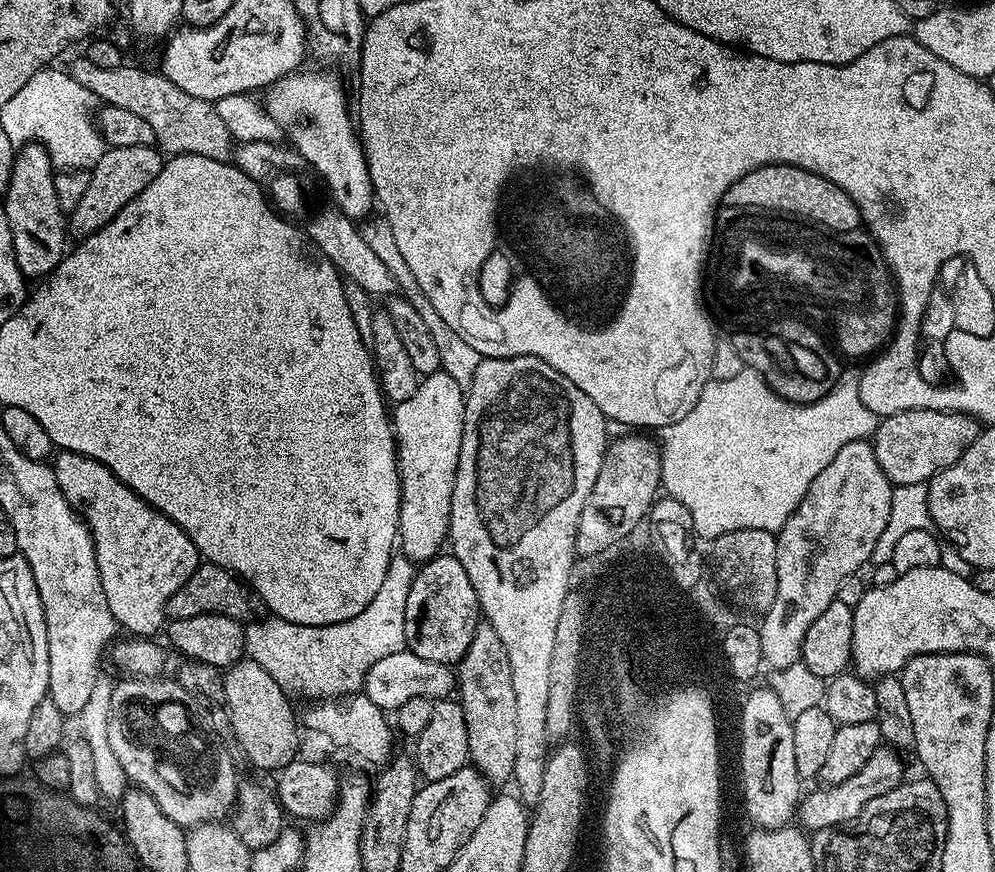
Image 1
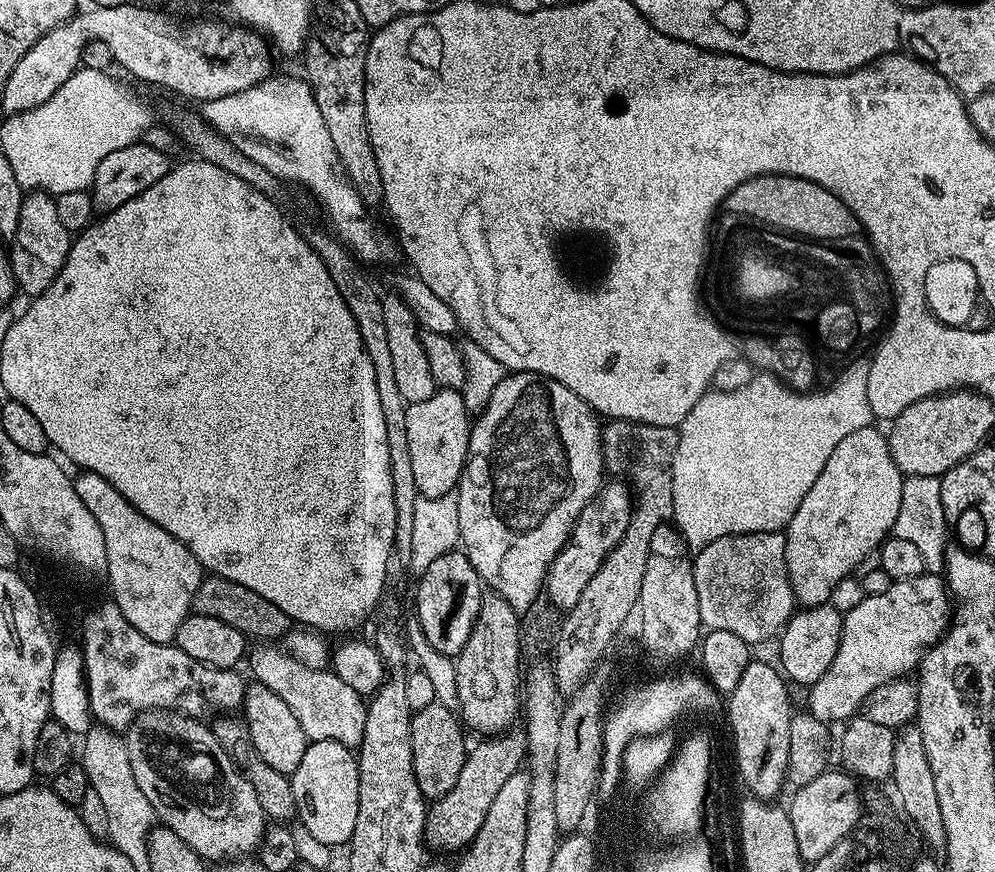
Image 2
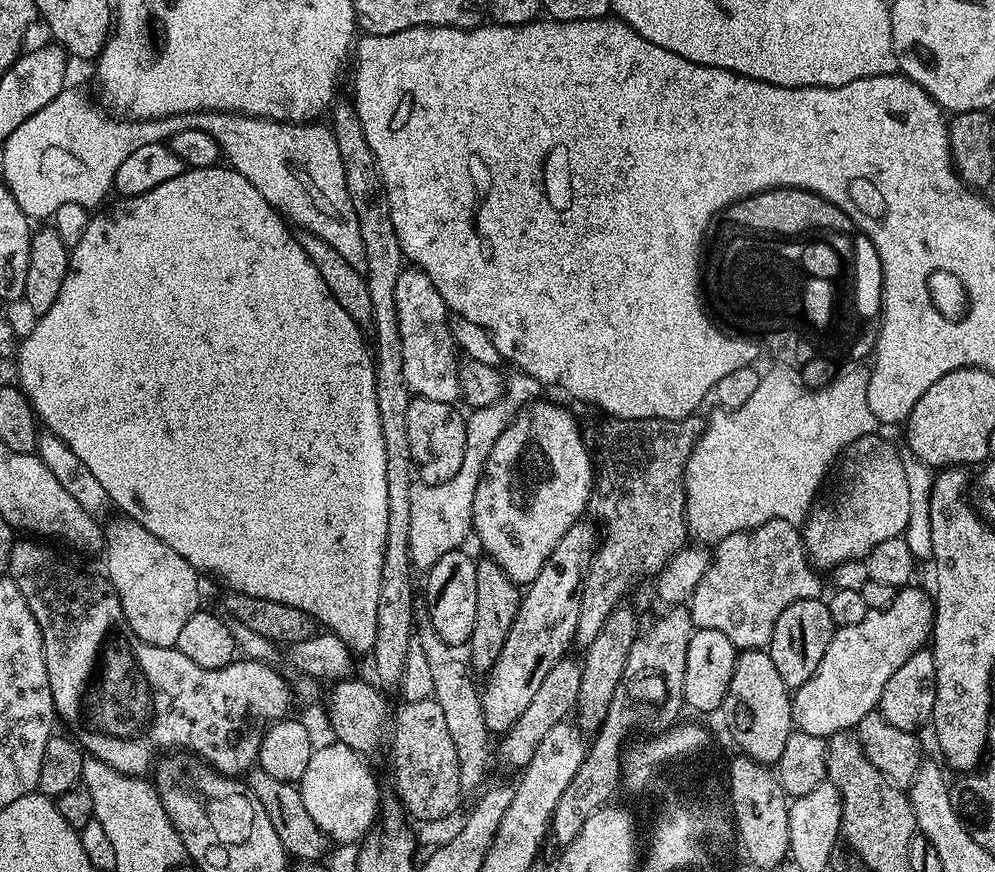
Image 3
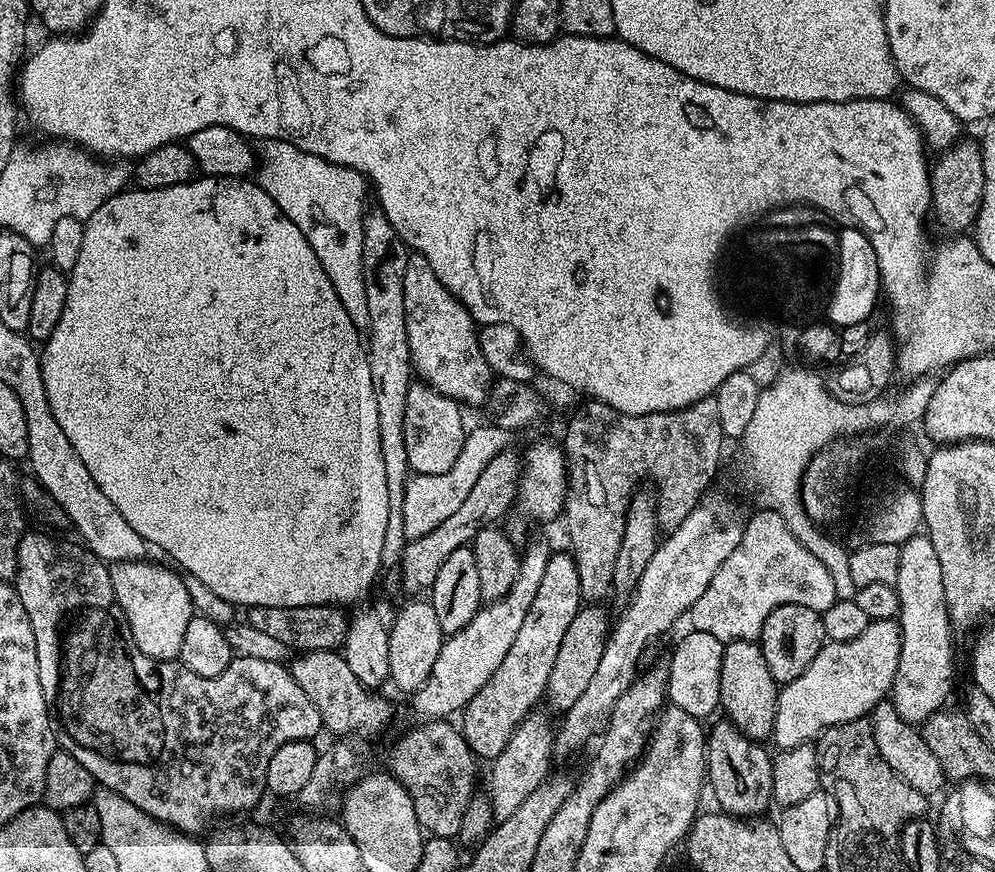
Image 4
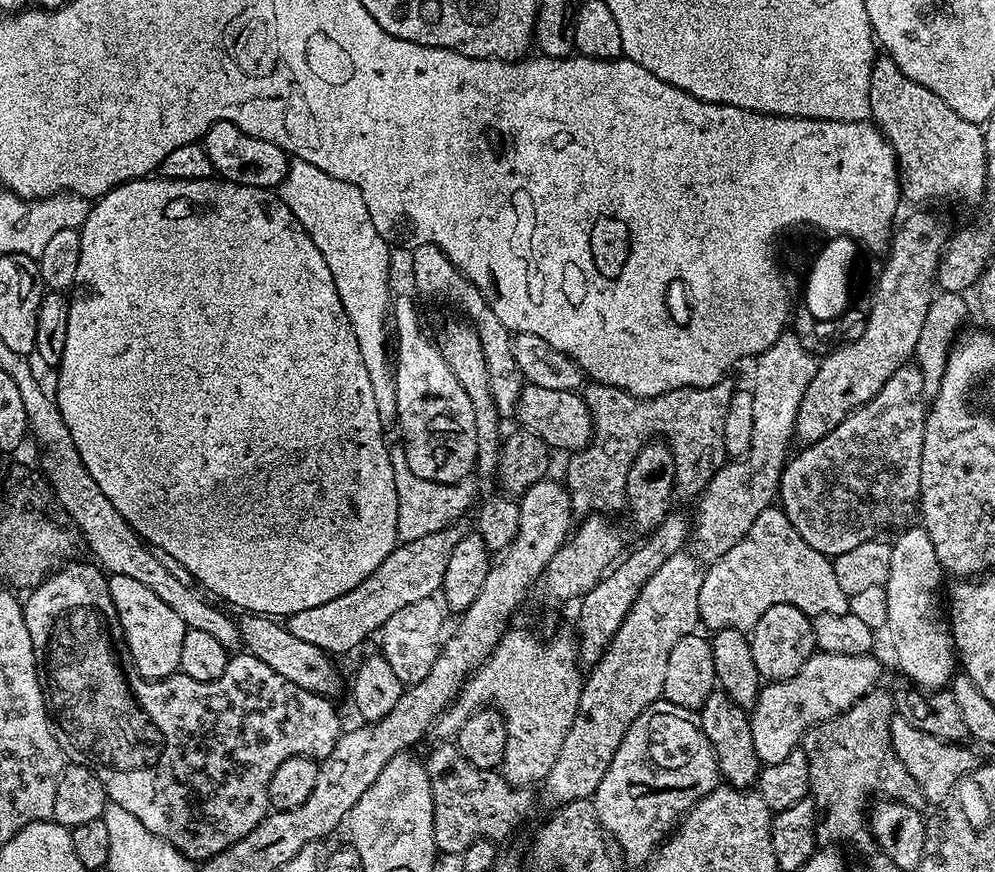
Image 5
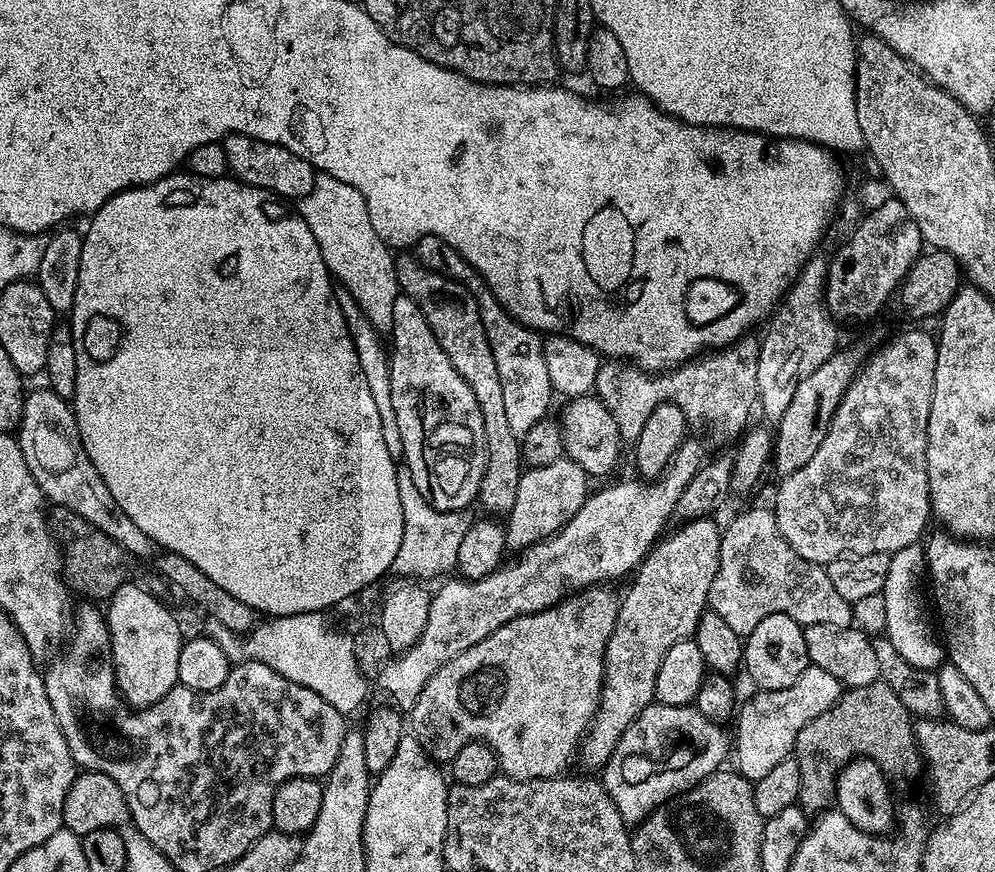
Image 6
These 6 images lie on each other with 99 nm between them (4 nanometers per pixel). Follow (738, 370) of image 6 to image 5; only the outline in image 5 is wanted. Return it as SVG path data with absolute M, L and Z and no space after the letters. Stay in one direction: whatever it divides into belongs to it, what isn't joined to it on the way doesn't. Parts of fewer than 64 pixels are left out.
M725 378L709 388L679 388L666 394L646 397L631 396L626 390L614 386L585 383L582 395L592 419L592 441L579 452L573 452L567 457L568 469L565 470L564 476L562 475L563 483L572 499L573 513L577 517L587 518L593 514L612 514L608 512L616 512L619 508L621 511L626 504L626 474L630 474L630 466L634 463L634 458L638 458L638 450L642 450L642 446L657 438L668 445L674 458L675 495L699 497L710 478L714 478L714 474L718 474L718 470L729 459L722 428L726 426L726 410L730 406L734 391L734 385L730 381L731 379Z

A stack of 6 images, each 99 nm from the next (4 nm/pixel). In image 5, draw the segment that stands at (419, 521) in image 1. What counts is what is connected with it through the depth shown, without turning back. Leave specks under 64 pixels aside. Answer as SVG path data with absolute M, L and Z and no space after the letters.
M431 343L424 344L421 348L404 348L400 352L400 357L394 360L394 389L396 388L396 420L400 423L400 436L402 445L406 452L406 461L410 468L419 478L428 479L430 482L442 484L456 484L460 480L469 479L473 475L476 467L476 451L478 450L478 430L474 430L474 406L470 402L466 390L462 390L462 382L454 378L454 370L446 366L446 358L442 358L440 349Z

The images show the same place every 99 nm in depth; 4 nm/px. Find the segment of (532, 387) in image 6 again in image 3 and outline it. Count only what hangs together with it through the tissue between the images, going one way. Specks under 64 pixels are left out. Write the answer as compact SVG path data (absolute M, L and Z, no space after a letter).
M405 266L400 269L398 283L394 285L394 310L398 310L398 334L402 336L402 378L406 378L408 391L421 400L455 405L461 399L460 366L458 349L448 325L450 309L442 294L438 294L434 282L430 282L428 275L420 268Z

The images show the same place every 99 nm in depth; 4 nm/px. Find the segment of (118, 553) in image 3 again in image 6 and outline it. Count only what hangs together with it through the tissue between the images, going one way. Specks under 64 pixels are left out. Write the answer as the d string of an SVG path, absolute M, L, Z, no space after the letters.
M126 582L114 590L114 594L106 602L106 619L108 633L112 643L112 665L116 671L116 689L125 704L135 710L149 708L158 702L170 689L178 684L178 654L182 643L180 624L176 616L160 601L161 597L155 592L149 592L147 587L140 588L133 582Z

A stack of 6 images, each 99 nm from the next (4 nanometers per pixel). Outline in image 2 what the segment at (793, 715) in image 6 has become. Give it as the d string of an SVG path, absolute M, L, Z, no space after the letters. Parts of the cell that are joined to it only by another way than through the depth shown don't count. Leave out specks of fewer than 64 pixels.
M925 574L922 576L915 576L909 580L897 580L890 586L890 590L884 591L883 594L874 594L873 596L865 595L862 598L862 602L858 602L858 606L854 606L854 610L843 613L844 625L842 626L842 638L838 646L838 654L834 654L834 662L830 662L830 670L826 670L826 674L822 674L822 678L818 678L818 682L811 685L809 692L812 693L808 696L808 704L806 704L807 711L811 712L814 718L818 718L823 724L829 726L835 725L835 720L840 720L839 722L851 720L853 716L857 715L857 713L863 709L864 699L874 690L878 690L878 686L889 684L891 680L899 680L907 677L909 673L911 673L908 671L910 671L911 668L913 671L913 669L919 665L921 658L940 641L940 637L943 636L945 632L949 631L950 624L948 624L948 619L952 616L952 608L954 609L954 604L950 599L948 585L939 575Z

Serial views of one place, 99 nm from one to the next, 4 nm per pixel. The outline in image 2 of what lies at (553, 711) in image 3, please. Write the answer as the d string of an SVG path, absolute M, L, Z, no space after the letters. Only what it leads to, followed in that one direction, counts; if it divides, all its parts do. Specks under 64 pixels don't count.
M516 731L481 739L480 748L484 752L469 751L465 755L462 774L458 774L454 790L447 792L428 808L424 838L429 849L459 853L467 849L478 830L482 830L482 822L486 822L486 814L494 803L498 790L502 790L502 785L505 784L506 778L510 778L510 774L521 771L528 755L528 737L523 731Z

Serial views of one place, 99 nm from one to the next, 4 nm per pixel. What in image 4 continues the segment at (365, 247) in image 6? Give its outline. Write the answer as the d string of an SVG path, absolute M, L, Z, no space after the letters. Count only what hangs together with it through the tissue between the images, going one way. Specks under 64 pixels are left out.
M270 140L263 145L258 156L258 183L270 198L306 234L306 242L314 246L314 254L318 254L318 262L326 270L342 306L346 306L346 314L356 324L357 328L364 330L368 327L368 315L366 314L366 278L364 277L364 267L362 266L362 234L364 233L364 214L366 203L364 204L364 188L366 181L364 175L358 170L347 168L341 164L331 164L320 156L310 154L298 146L294 146L285 140Z

